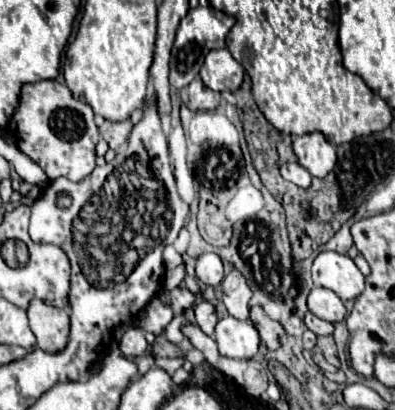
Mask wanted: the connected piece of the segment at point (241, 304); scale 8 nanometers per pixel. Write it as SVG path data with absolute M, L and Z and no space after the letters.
M231 270L223 282L223 304L227 306L229 314L235 316L237 320L247 320L249 318L249 300L253 296L247 278L239 270Z

